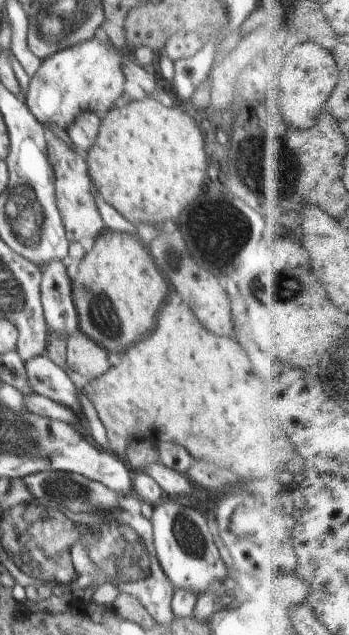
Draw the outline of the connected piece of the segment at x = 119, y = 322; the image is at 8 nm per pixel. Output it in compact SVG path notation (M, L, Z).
M103 229L95 238L93 248L80 260L77 277L71 282L71 297L79 317L79 329L98 346L111 354L121 354L127 345L143 339L155 325L155 315L165 303L167 283L161 275L153 255L137 235Z

